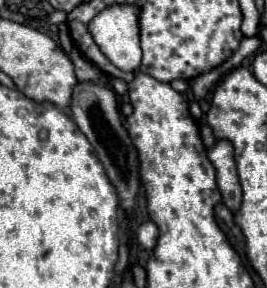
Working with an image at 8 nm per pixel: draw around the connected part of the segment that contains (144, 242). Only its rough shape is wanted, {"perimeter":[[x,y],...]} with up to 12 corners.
{"perimeter":[[145,221],[135,235],[141,247],[153,249],[157,243],[157,225]]}

